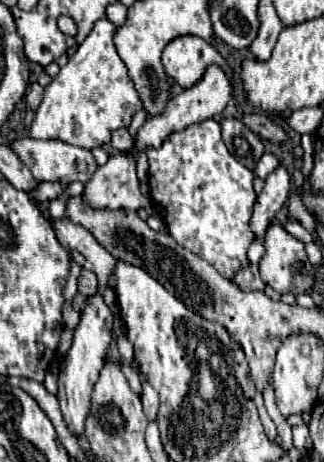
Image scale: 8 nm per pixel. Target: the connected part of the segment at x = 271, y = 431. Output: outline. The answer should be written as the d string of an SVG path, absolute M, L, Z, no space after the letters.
M257 391L255 396L255 405L258 409L259 417L263 424L267 437L269 438L269 440L273 440L274 442L278 436L277 429L266 411L262 393L259 391Z

